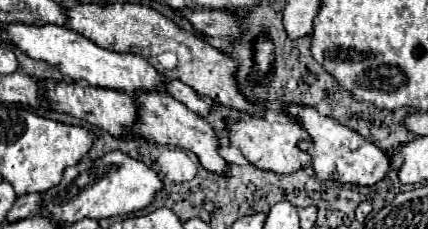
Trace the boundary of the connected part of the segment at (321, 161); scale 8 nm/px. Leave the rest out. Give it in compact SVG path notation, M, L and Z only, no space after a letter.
M291 104L285 108L285 112L295 118L309 134L309 140L305 152L311 156L311 164L315 170L315 176L319 180L339 180L347 184L359 184L359 186L373 186L375 182L383 180L385 174L391 170L391 162L387 154L377 148L373 142L363 140L355 130L339 124L337 120L331 120L329 116L321 116L315 108L307 108L301 104Z

